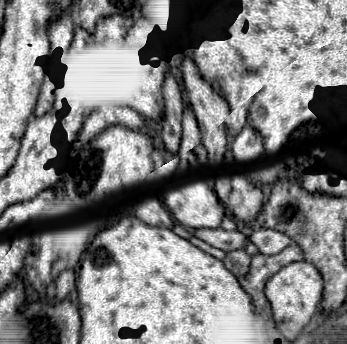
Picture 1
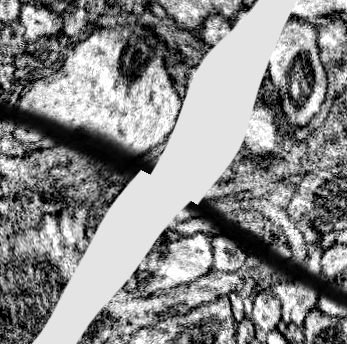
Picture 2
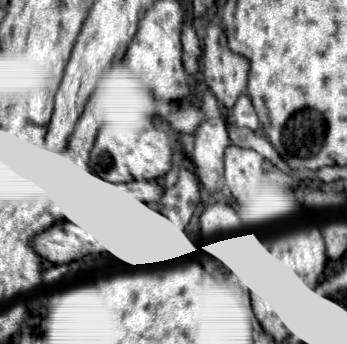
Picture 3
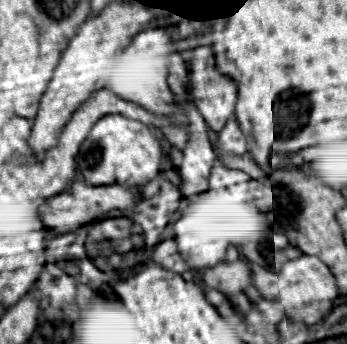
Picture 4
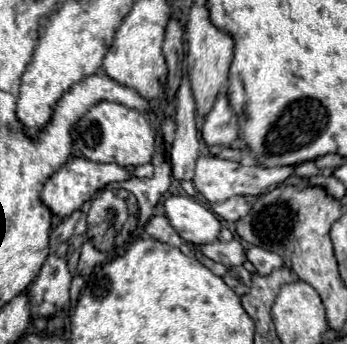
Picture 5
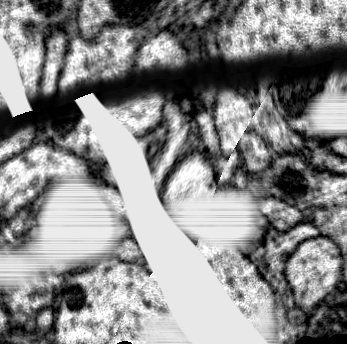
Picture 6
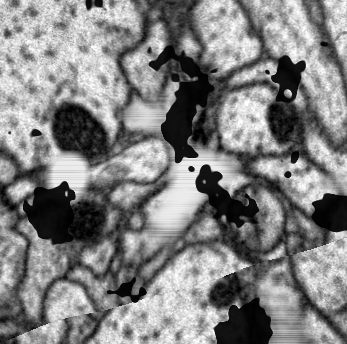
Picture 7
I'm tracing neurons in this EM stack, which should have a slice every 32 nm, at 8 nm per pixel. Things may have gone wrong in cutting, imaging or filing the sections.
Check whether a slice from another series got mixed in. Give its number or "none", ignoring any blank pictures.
2

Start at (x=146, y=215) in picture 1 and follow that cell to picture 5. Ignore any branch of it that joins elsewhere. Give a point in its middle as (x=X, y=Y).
(x=159, y=229)

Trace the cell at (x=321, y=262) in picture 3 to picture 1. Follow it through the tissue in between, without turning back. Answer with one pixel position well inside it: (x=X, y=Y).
(x=294, y=291)

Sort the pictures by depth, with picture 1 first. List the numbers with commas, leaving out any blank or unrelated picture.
1, 6, 7, 5, 4, 3

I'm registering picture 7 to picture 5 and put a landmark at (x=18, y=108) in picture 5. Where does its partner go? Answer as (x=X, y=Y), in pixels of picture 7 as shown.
(x=346, y=105)

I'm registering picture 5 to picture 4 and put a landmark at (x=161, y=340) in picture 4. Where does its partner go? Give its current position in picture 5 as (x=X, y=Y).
(x=156, y=313)

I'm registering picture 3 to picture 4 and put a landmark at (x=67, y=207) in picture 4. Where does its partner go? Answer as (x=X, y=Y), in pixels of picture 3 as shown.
(x=59, y=241)

